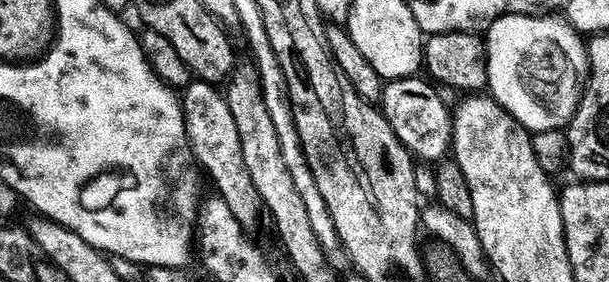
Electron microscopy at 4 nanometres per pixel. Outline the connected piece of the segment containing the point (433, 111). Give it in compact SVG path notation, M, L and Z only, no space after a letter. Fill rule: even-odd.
M415 74L385 81L382 85L380 111L392 126L398 141L410 151L411 156L419 161L442 162L447 159L452 148L454 135L452 112L449 107L446 109L441 94L437 92L439 89L429 79L421 80L420 77L421 75Z

